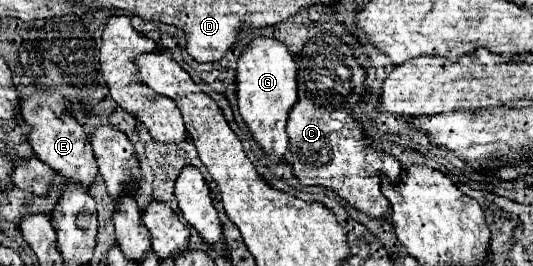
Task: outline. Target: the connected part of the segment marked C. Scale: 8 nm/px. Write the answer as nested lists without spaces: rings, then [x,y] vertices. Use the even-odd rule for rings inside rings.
[[[324,34],[318,40],[308,42],[296,62],[300,66],[300,100],[292,108],[286,126],[294,176],[304,186],[322,186],[336,192],[342,200],[370,218],[384,218],[384,214],[390,212],[390,204],[380,190],[380,168],[398,168],[394,184],[400,182],[402,168],[394,156],[372,150],[366,144],[362,126],[352,118],[352,110],[360,104],[364,90],[364,68],[356,62],[352,48],[342,44],[336,34]],[[374,168],[378,168],[378,174]]]

